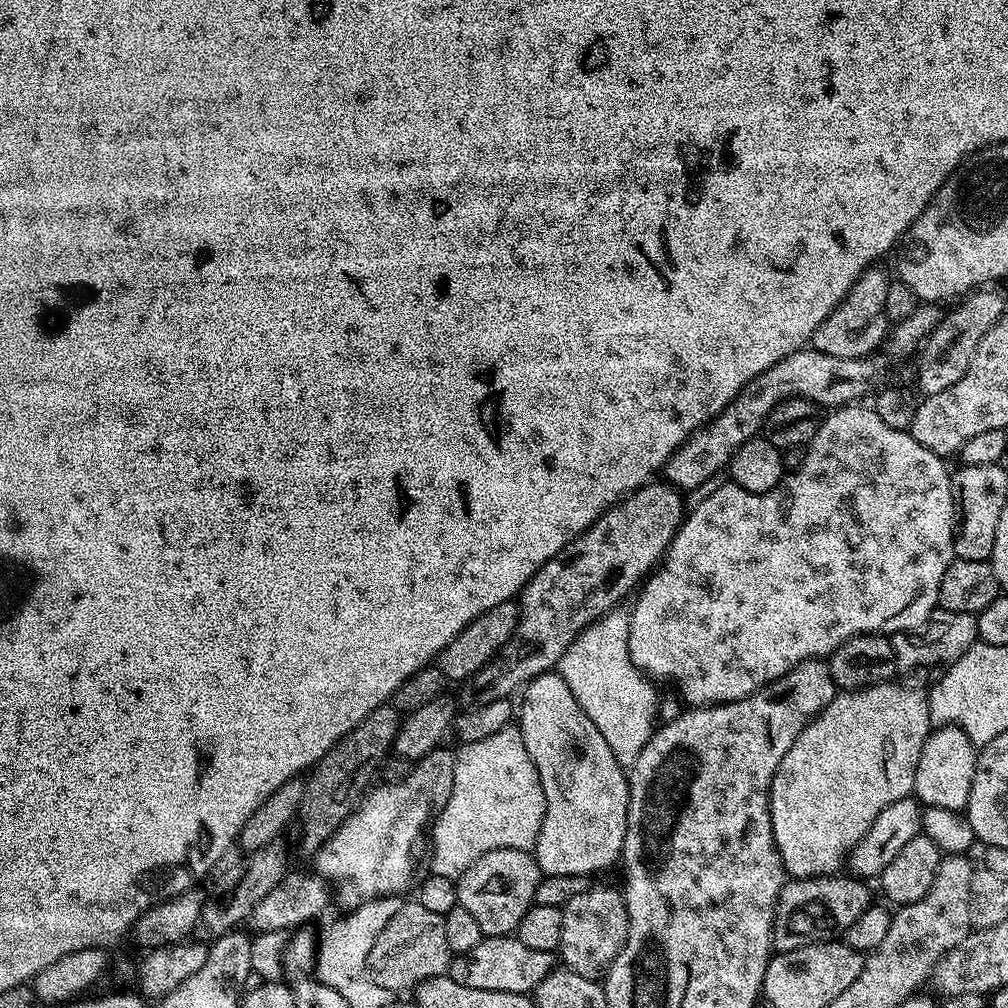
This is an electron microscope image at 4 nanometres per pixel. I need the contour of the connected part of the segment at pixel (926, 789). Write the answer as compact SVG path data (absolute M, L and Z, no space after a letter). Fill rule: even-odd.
M937 727L922 746L922 758L918 758L918 770L914 778L915 799L929 808L963 813L968 807L970 786L974 786L977 755L977 745L966 738L961 728Z

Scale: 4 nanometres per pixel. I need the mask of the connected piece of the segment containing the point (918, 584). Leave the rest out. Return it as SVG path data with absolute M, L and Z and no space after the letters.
M853 402L843 405L835 410L829 411L827 415L820 421L820 428L813 438L806 445L804 453L804 461L797 472L788 472L778 482L776 488L771 488L769 492L751 492L749 488L743 488L731 482L725 483L723 488L714 490L714 494L710 494L710 498L706 498L702 502L691 505L690 511L685 515L684 523L680 525L676 536L672 539L672 544L668 547L668 551L663 560L660 561L658 567L643 581L642 587L639 589L638 595L635 597L636 605L633 606L632 612L628 616L628 629L630 630L630 638L628 639L628 649L630 650L630 658L634 662L634 666L645 676L653 681L669 680L676 687L676 692L685 700L685 705L694 708L703 708L705 706L717 706L719 704L733 704L736 700L745 700L748 696L753 696L759 688L765 688L774 680L781 680L788 672L803 664L805 660L817 660L821 658L831 657L848 640L855 636L871 636L873 634L895 634L897 632L911 632L922 627L933 612L937 611L940 599L938 598L938 590L942 586L942 574L946 574L946 570L953 562L952 554L952 523L954 522L954 498L952 497L952 478L950 468L947 468L945 461L930 450L926 450L926 446L922 446L922 442L918 442L912 437L911 431L903 432L902 430L893 430L891 426L886 426L886 422L882 422L882 418L878 418L875 407L868 406L863 408L863 403Z

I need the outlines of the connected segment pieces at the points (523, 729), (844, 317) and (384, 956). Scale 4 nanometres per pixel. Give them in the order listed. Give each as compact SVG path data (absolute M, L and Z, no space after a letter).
M559 671L544 672L538 678L534 678L531 684L523 689L523 696L524 705L521 708L519 705L518 708L518 727L525 742L526 754L530 754L530 758L538 770L538 778L546 802L546 810L542 818L542 830L538 830L538 838L534 849L540 871L544 876L578 876L581 878L592 876L595 872L604 872L615 860L617 863L621 859L624 850L624 839L628 829L628 778L625 769L620 767L618 758L614 758L614 750L610 750L610 746L606 746L606 738L602 738L598 726L594 726L594 722L590 722L586 710L582 710L582 706L578 706L570 686L566 686L566 682L560 676Z
M873 266L864 272L841 300L839 307L822 322L822 326L818 326L818 330L814 330L811 347L822 354L830 354L830 358L863 360L871 357L871 352L884 340L884 327L890 324L884 315L889 283L890 277L880 266Z
M419 902L401 903L398 914L386 922L386 930L378 934L368 959L368 976L387 992L399 994L415 989L417 984L449 971L454 953L446 942L444 918L426 910Z

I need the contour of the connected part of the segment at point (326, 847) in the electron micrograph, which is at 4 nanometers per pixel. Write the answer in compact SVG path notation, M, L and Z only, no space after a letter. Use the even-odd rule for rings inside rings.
M448 746L435 748L411 765L412 773L405 780L400 780L397 784L384 784L381 788L373 787L367 796L361 799L358 807L336 827L336 833L316 853L315 871L329 881L341 880L342 883L349 884L364 900L375 900L377 896L404 894L412 875L416 872L420 851L423 848L425 851L426 833L438 813L446 806L450 790L454 790L456 755L457 753L448 749Z

